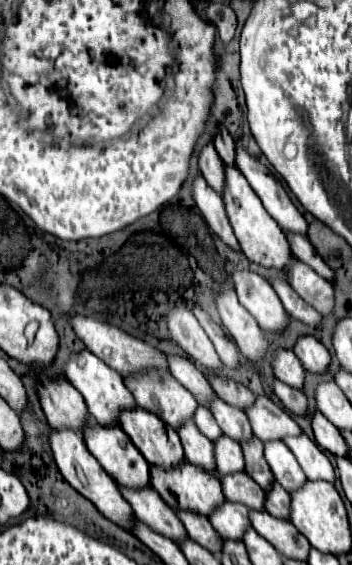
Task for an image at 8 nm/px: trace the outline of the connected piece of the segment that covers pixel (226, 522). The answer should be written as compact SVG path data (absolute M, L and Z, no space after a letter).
M223 501L209 513L209 523L223 539L241 539L243 529L249 525L249 509L239 503Z

